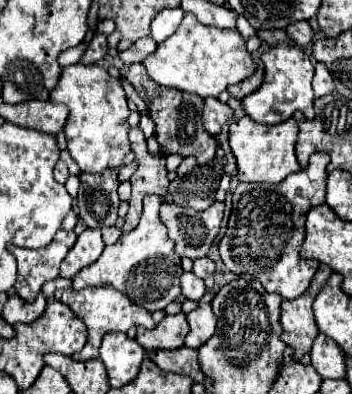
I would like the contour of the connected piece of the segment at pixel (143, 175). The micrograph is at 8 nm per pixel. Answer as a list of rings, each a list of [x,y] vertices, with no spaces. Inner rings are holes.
[[[134,126],[130,130],[130,142],[132,142],[132,150],[134,150],[140,166],[130,178],[132,198],[130,198],[130,210],[128,210],[126,222],[122,226],[122,232],[130,232],[138,224],[140,214],[142,214],[142,198],[144,198],[146,190],[166,190],[168,188],[166,152],[160,150],[158,156],[150,154],[140,126]]]

